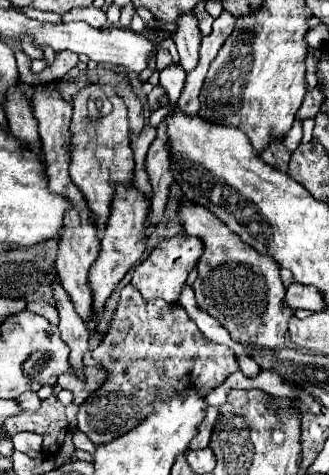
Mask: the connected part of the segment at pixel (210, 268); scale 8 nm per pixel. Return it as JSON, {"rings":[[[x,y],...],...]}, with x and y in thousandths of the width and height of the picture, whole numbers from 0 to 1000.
{"rings":[[[565,423],[547,432],[547,461],[565,495],[608,499],[626,516],[620,537],[602,549],[602,587],[584,600],[596,617],[596,634],[608,651],[638,659],[650,672],[663,672],[705,705],[717,722],[736,726],[784,726],[796,735],[845,735],[869,718],[869,697],[875,697],[875,672],[888,667],[888,655],[863,646],[863,600],[851,592],[845,558],[821,537],[790,537],[748,512],[736,512],[717,491],[705,491],[657,453],[644,453],[626,436],[596,436],[590,427]]]}

